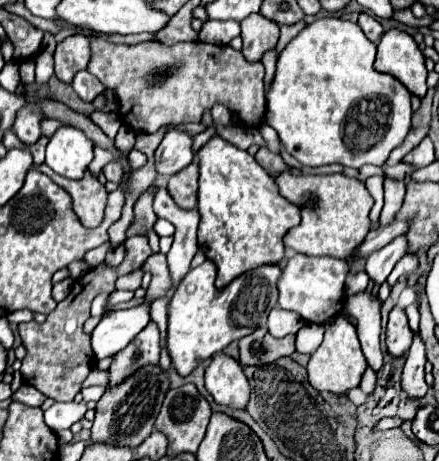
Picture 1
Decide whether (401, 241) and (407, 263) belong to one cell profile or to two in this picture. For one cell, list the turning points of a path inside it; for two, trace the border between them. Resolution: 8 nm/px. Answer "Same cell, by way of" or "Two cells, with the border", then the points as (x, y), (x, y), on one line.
Two cells, with the border (387, 280), (388, 276), (392, 273), (394, 266), (408, 252)

